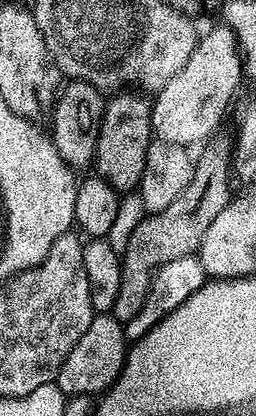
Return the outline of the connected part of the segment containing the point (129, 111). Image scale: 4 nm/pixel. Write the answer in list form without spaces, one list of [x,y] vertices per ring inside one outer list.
[[[136,89],[117,90],[104,105],[98,129],[95,174],[105,179],[117,193],[135,192],[142,181],[142,169],[146,169],[146,149],[153,138],[152,99]]]

